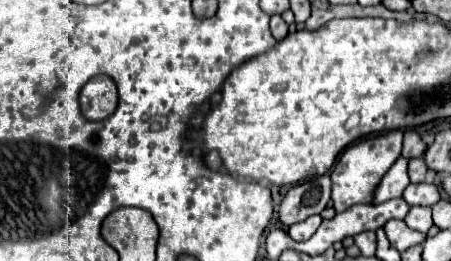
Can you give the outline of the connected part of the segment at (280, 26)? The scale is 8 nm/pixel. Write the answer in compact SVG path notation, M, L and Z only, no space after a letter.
M272 16L270 18L270 30L272 30L272 36L276 40L282 40L288 34L288 24L282 20L282 16Z

